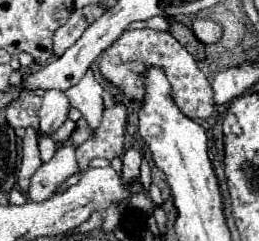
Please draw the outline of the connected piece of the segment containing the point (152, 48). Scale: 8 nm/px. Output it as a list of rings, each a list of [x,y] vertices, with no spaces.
[[[127,29],[111,47],[103,51],[103,59],[99,63],[101,77],[113,83],[123,95],[125,101],[143,101],[143,75],[147,67],[159,67],[167,75],[171,83],[171,99],[179,111],[183,111],[189,119],[207,119],[211,117],[215,103],[213,103],[213,89],[197,67],[195,59],[187,53],[187,49],[169,33],[169,31],[155,31],[155,29]]]

